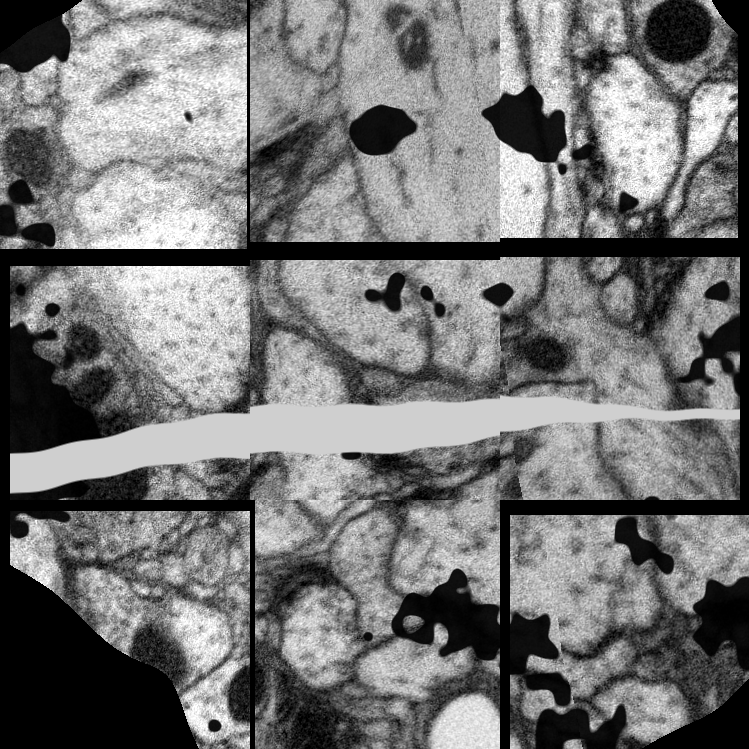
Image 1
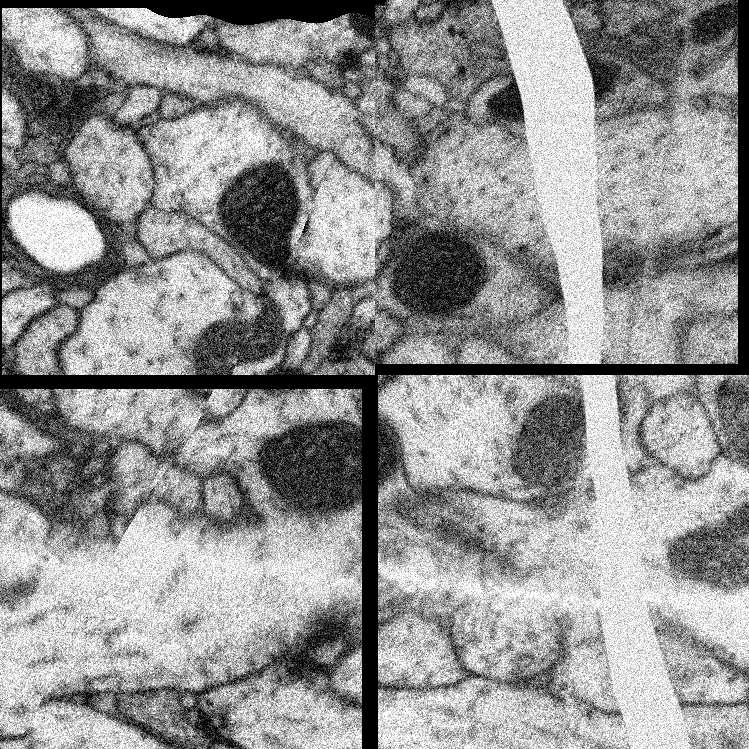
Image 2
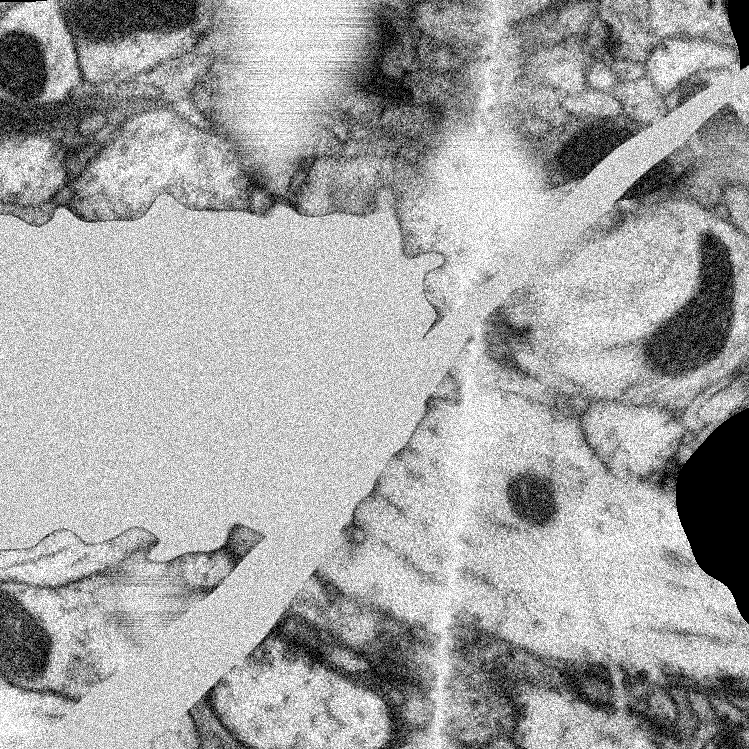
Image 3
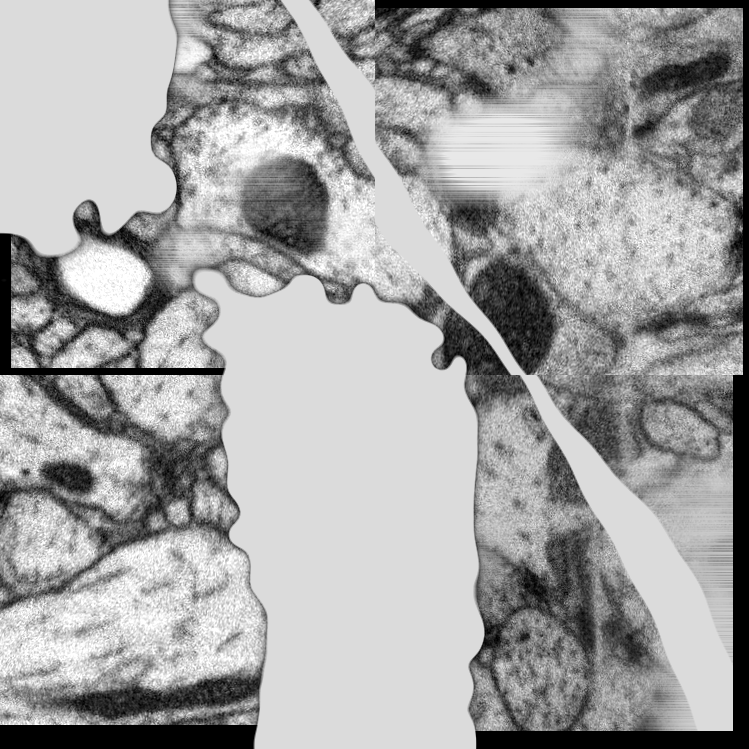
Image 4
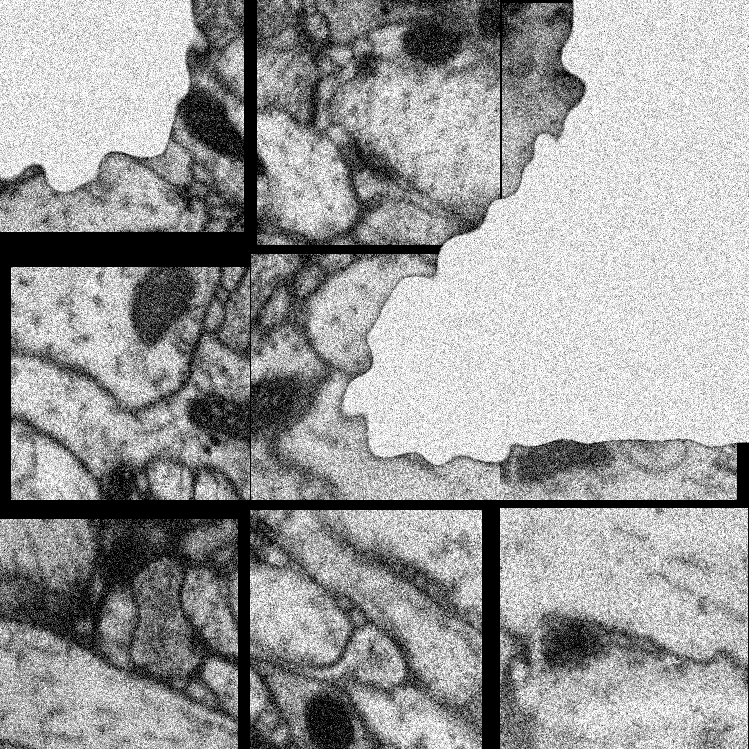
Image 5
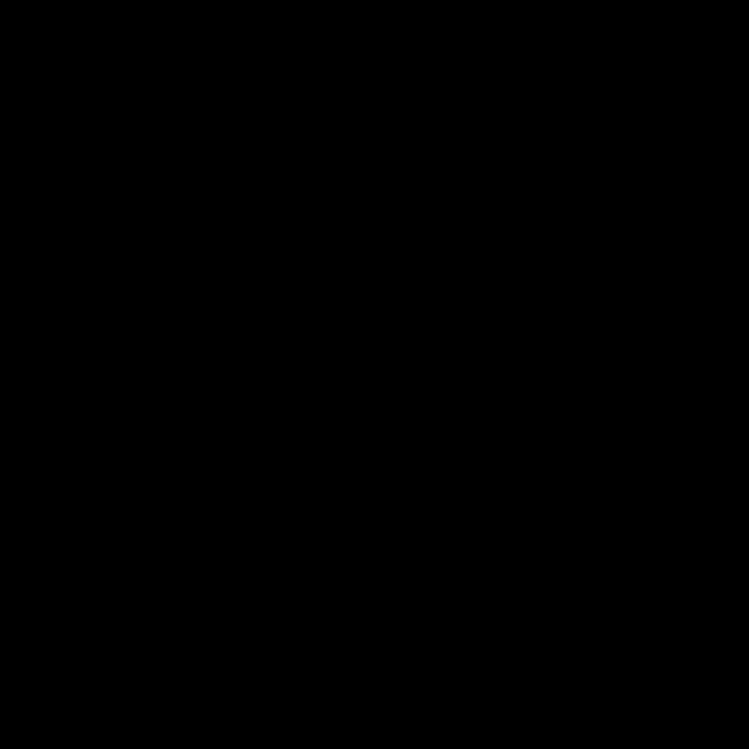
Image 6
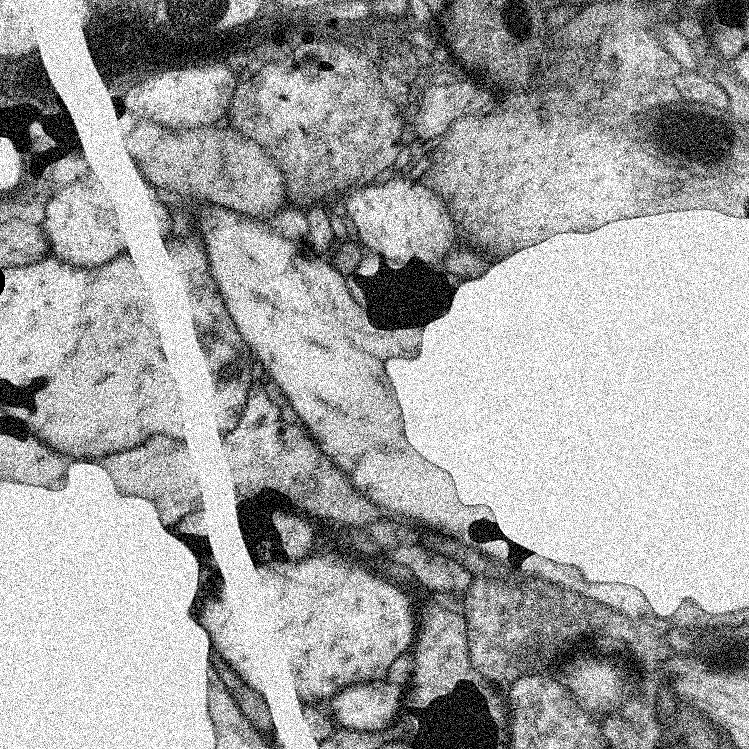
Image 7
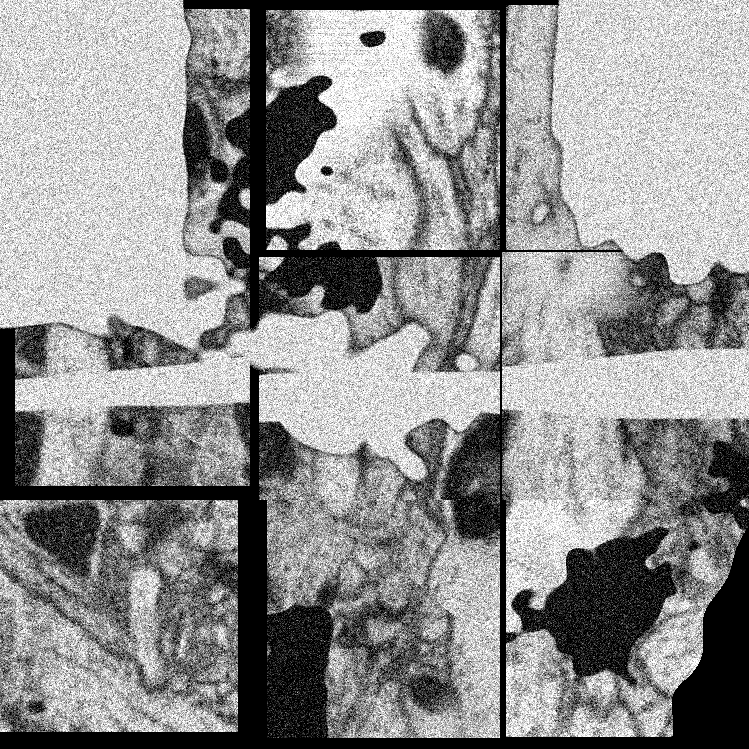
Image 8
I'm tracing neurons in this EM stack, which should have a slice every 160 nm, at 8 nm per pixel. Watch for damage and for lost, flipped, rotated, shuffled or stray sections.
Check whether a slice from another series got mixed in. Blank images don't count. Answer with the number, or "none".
8

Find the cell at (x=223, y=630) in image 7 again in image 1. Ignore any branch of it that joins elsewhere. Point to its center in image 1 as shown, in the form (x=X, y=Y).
(x=638, y=146)

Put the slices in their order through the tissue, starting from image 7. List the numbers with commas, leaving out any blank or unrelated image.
7, 3, 1, 5, 2, 4

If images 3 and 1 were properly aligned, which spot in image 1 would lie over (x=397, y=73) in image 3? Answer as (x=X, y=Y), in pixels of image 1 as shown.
(x=100, y=402)

